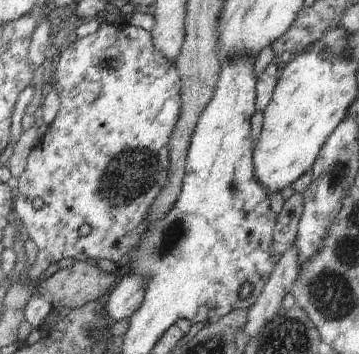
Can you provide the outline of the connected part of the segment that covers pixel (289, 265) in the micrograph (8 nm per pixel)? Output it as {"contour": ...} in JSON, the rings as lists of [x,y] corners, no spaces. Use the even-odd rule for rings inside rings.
{"contour":[[[292,244],[280,256],[268,283],[264,286],[256,303],[249,309],[247,322],[243,329],[243,332],[246,332],[246,337],[258,336],[262,332],[262,328],[274,316],[277,316],[282,307],[283,299],[291,293],[299,269],[298,252],[296,252],[296,246]]]}

